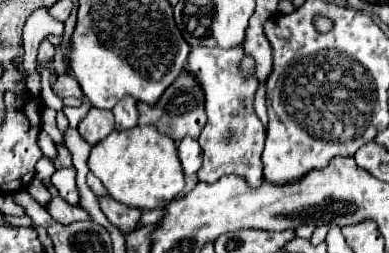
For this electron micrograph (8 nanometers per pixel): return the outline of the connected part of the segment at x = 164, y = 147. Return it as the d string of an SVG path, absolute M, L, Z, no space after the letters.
M153 125L113 131L91 149L89 169L105 185L109 197L135 209L165 209L185 187L177 143L161 135Z

